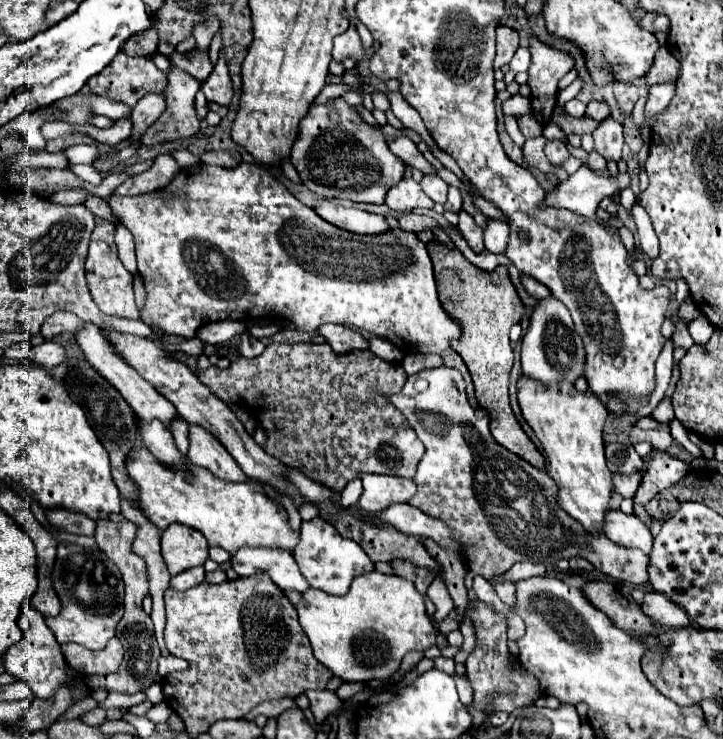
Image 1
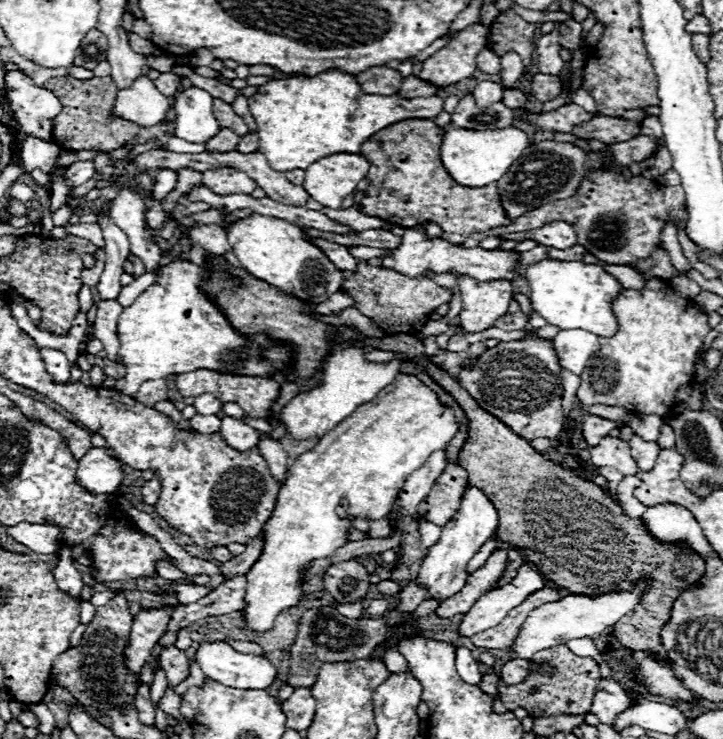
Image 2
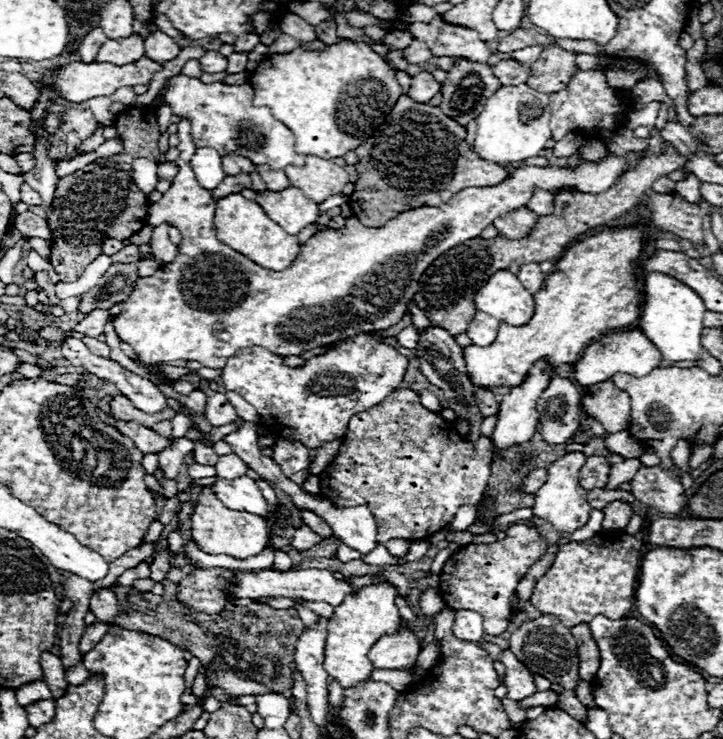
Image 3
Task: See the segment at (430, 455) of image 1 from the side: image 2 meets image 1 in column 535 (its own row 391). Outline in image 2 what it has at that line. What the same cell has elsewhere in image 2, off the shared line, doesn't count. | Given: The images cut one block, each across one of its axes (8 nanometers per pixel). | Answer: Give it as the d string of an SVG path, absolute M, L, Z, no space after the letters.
M528 334L524 340L498 342L494 348L484 350L472 368L460 370L456 380L462 384L462 388L466 388L466 392L470 392L470 396L474 396L480 408L496 416L500 422L510 426L514 434L528 442L536 438L556 438L562 432L562 378L558 356L550 340L542 340L536 334Z

